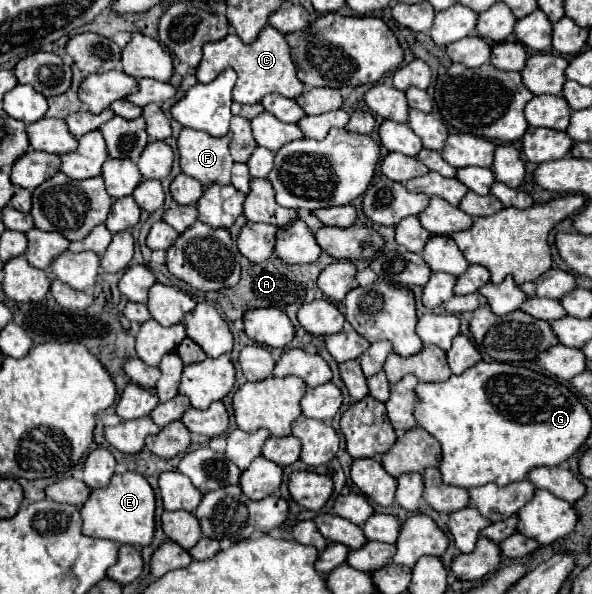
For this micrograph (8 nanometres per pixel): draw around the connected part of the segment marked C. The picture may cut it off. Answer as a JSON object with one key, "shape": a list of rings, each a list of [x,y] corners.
{"shape":[[[265,26],[263,34],[253,44],[243,44],[235,32],[231,32],[221,42],[209,42],[203,46],[203,60],[197,66],[197,80],[211,82],[219,76],[221,70],[233,68],[237,72],[237,84],[233,88],[233,100],[239,104],[257,104],[263,96],[279,92],[287,98],[297,98],[305,86],[297,78],[297,68],[291,60],[291,48],[285,36],[273,26]]]}

